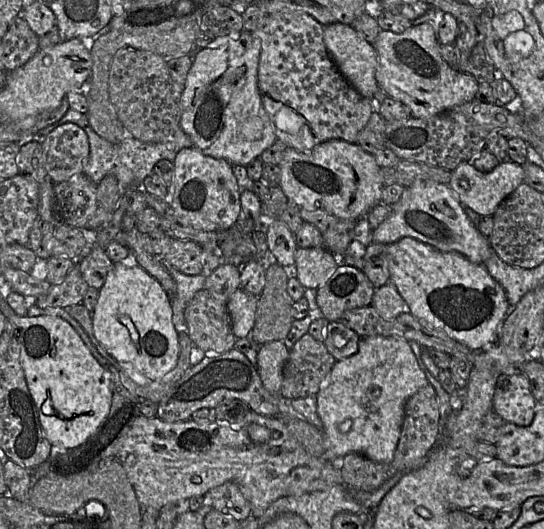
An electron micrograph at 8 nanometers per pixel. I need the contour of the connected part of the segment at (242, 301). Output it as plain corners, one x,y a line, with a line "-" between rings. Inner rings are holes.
239,287
228,299
227,309
236,338
244,338
255,324
258,297

